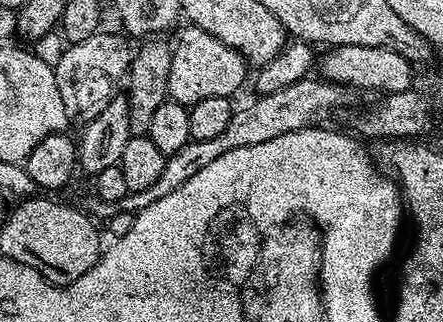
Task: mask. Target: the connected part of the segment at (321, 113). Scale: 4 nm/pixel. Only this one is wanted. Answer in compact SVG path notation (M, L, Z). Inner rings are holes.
M308 77L293 85L285 85L285 89L277 89L277 93L259 95L252 103L247 103L244 107L236 106L232 110L229 126L220 136L213 137L209 141L192 139L185 145L185 149L177 149L177 153L168 155L161 177L157 177L157 181L153 181L149 189L130 192L116 203L101 201L98 195L88 193L83 203L81 202L82 210L96 220L106 221L117 217L119 211L137 212L145 209L153 205L153 201L161 201L161 197L169 197L173 189L181 189L181 185L185 185L189 177L195 176L200 169L205 169L205 165L217 161L221 153L229 153L233 149L245 149L249 145L261 145L265 141L273 141L273 137L281 137L281 133L291 133L297 129L322 124L327 121L323 119L329 118L346 101L347 95L348 92L340 83L331 83L328 79L318 77Z

